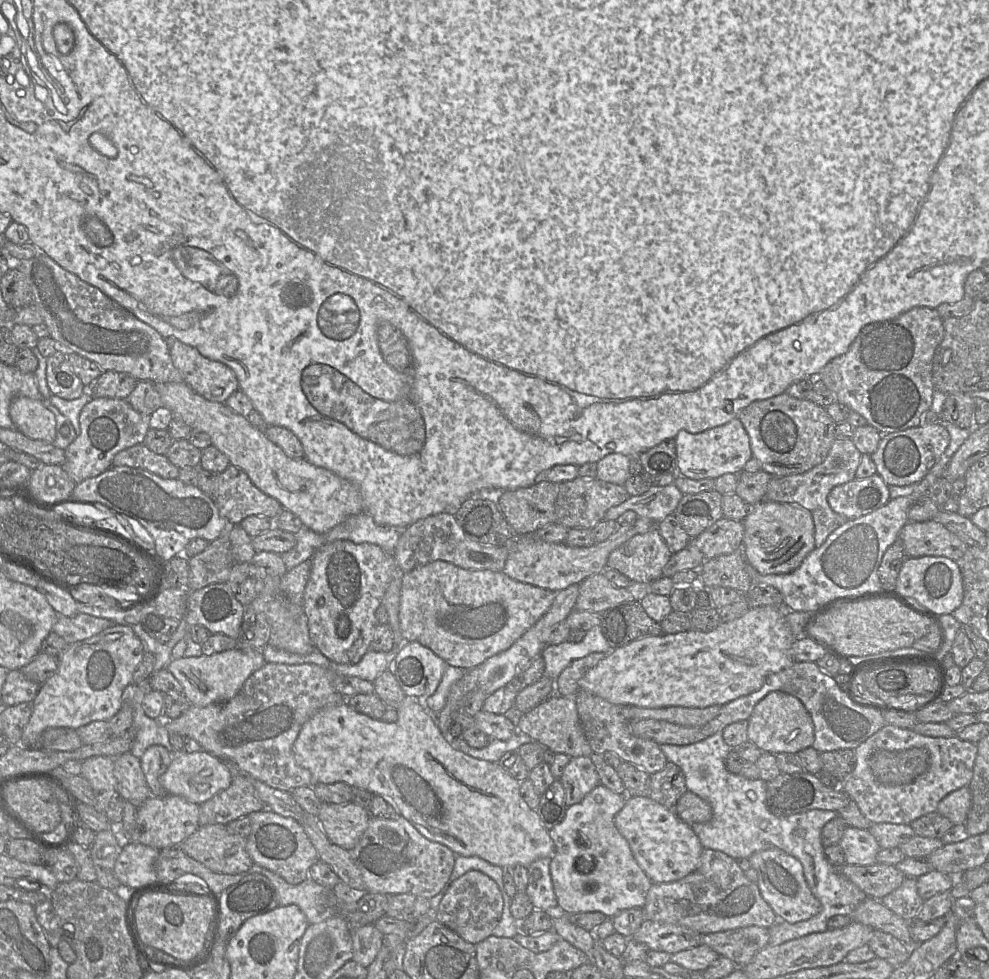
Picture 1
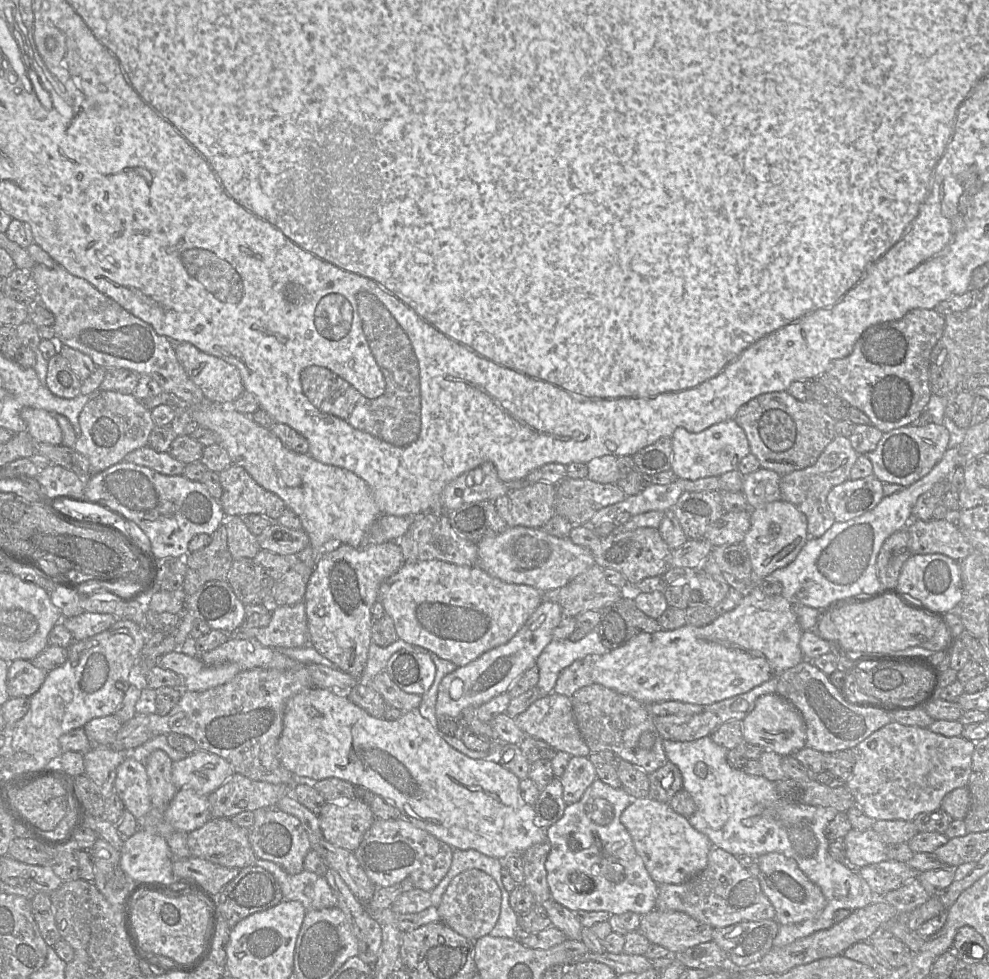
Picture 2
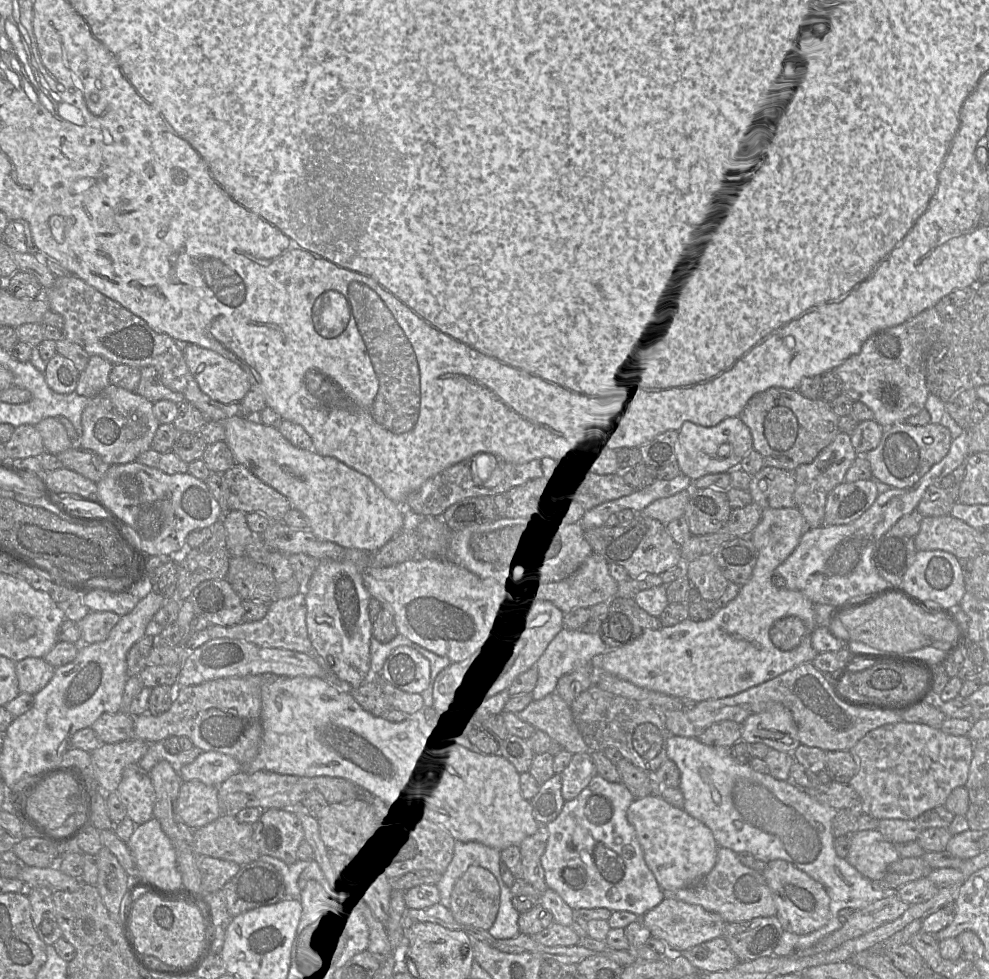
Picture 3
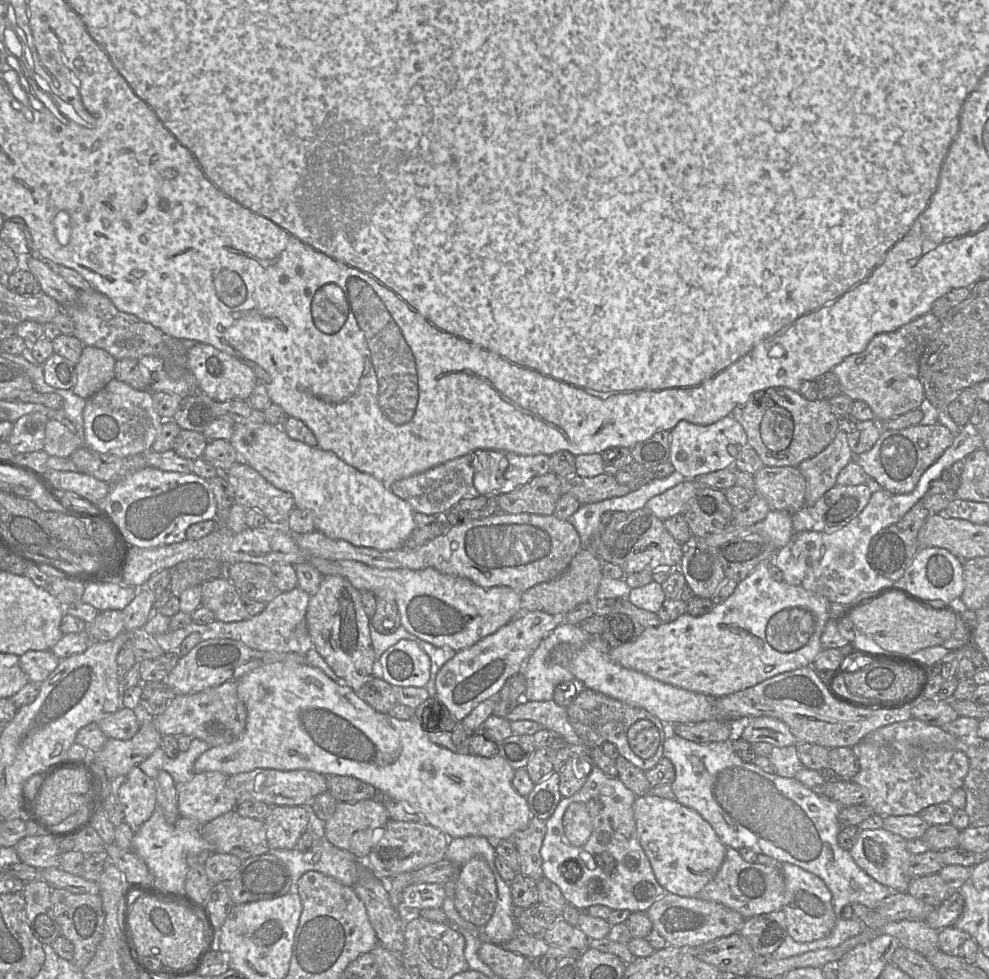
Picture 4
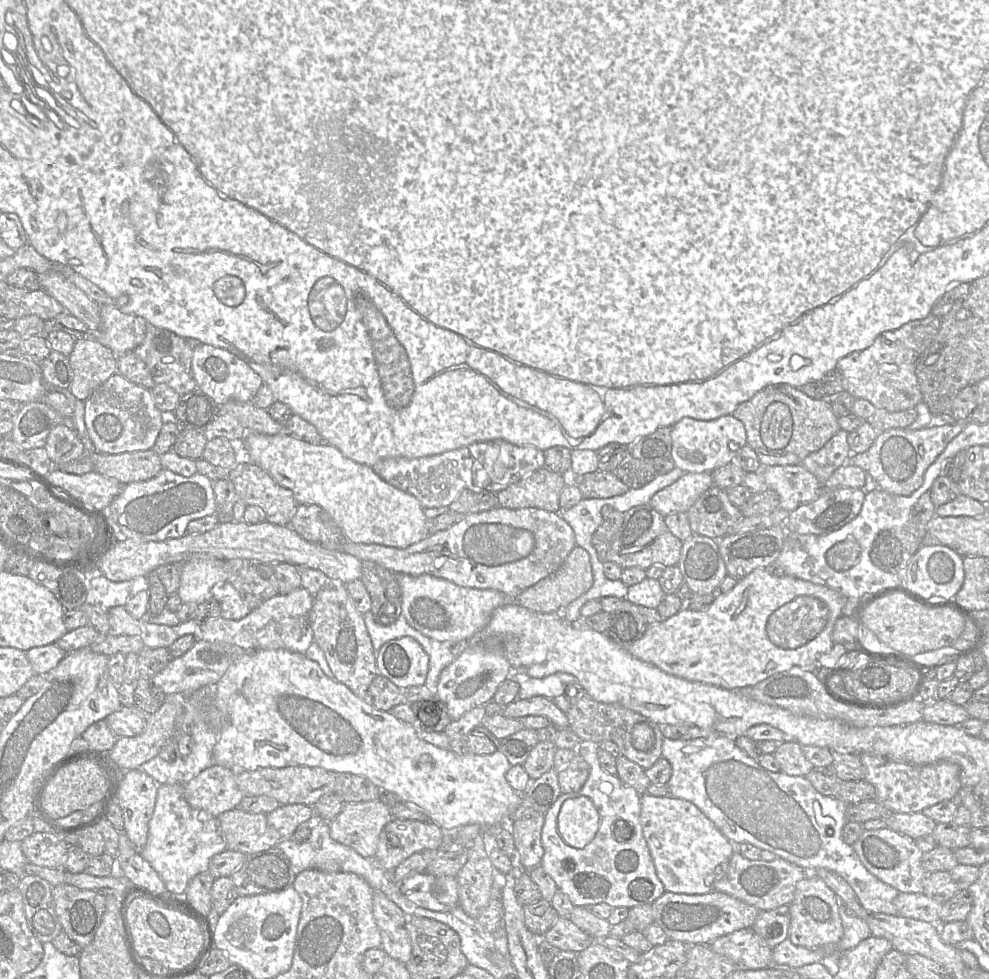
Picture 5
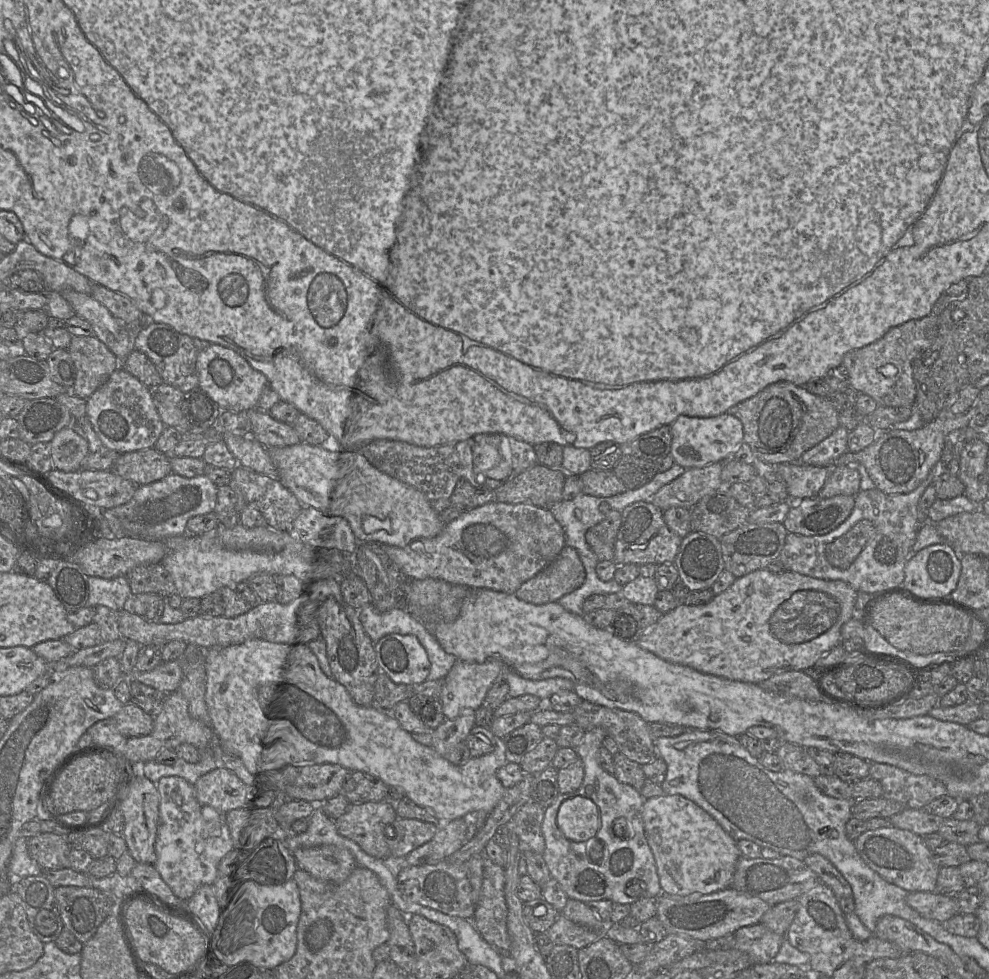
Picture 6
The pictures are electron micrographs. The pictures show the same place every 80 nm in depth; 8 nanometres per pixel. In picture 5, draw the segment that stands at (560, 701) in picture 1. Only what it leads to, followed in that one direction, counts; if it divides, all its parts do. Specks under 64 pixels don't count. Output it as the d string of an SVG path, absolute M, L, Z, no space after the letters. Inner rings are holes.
M544 696L516 699L505 706L502 715L514 719L527 716L544 716L558 729L569 727L567 715L556 706L553 700Z

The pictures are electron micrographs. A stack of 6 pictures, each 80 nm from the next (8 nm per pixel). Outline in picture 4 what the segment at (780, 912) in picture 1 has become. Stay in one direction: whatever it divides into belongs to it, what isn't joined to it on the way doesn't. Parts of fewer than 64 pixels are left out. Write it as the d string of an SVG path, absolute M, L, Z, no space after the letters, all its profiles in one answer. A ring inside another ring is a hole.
M780 863L786 887L786 904L782 911L786 917L787 933L796 942L804 943L828 936L835 926L832 894L818 876L789 863Z

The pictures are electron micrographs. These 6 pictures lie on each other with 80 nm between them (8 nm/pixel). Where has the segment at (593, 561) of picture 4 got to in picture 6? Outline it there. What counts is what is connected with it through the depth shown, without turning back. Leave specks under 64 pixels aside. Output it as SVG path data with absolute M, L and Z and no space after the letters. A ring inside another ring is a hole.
M565 546L551 564L524 582L514 595L534 605L557 602L581 587L585 577L585 569L578 552Z

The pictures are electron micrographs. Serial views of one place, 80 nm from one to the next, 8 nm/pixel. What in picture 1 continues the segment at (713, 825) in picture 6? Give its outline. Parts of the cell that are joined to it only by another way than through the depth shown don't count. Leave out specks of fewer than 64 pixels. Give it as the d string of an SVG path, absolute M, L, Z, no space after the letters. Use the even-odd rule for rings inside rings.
M627 796L625 805L614 818L614 824L652 883L675 882L698 868L704 848L691 826L650 797Z

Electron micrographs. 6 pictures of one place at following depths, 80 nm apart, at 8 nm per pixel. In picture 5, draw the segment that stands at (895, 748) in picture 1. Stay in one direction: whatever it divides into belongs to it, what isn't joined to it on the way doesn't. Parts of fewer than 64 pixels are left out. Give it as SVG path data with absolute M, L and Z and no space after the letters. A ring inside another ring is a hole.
M860 754L864 780L875 787L875 800L892 813L916 813L945 800L951 800L961 789L960 767L941 761L929 765L911 765L870 754Z

